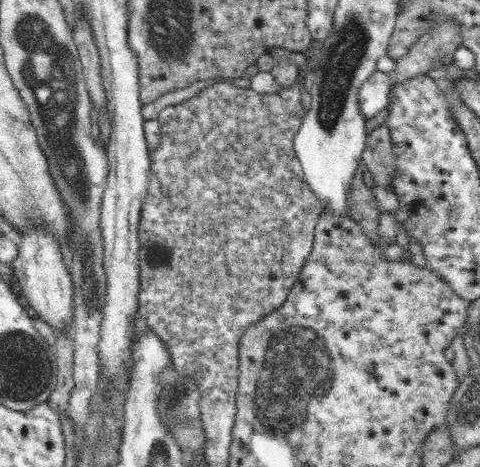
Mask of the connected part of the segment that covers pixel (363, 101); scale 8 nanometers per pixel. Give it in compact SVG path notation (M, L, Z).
M375 70L359 88L359 108L365 120L384 111L390 103L390 74Z

